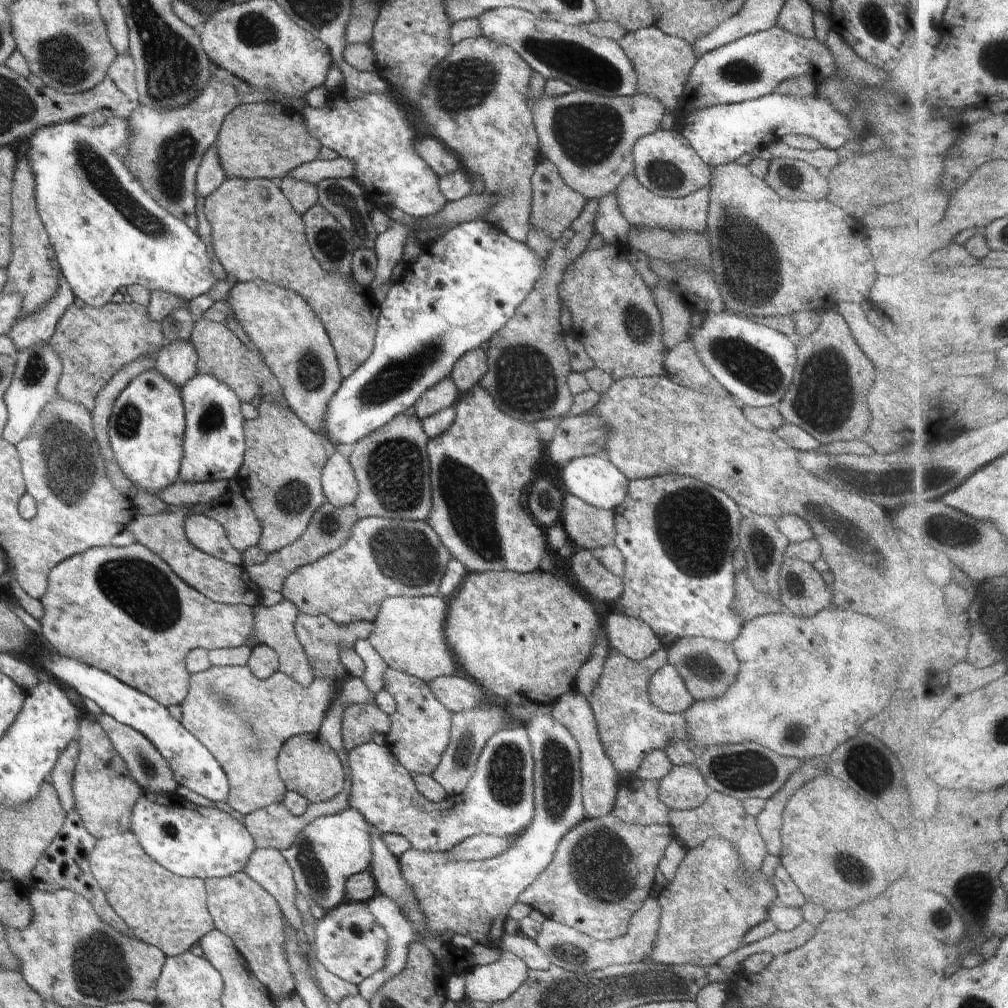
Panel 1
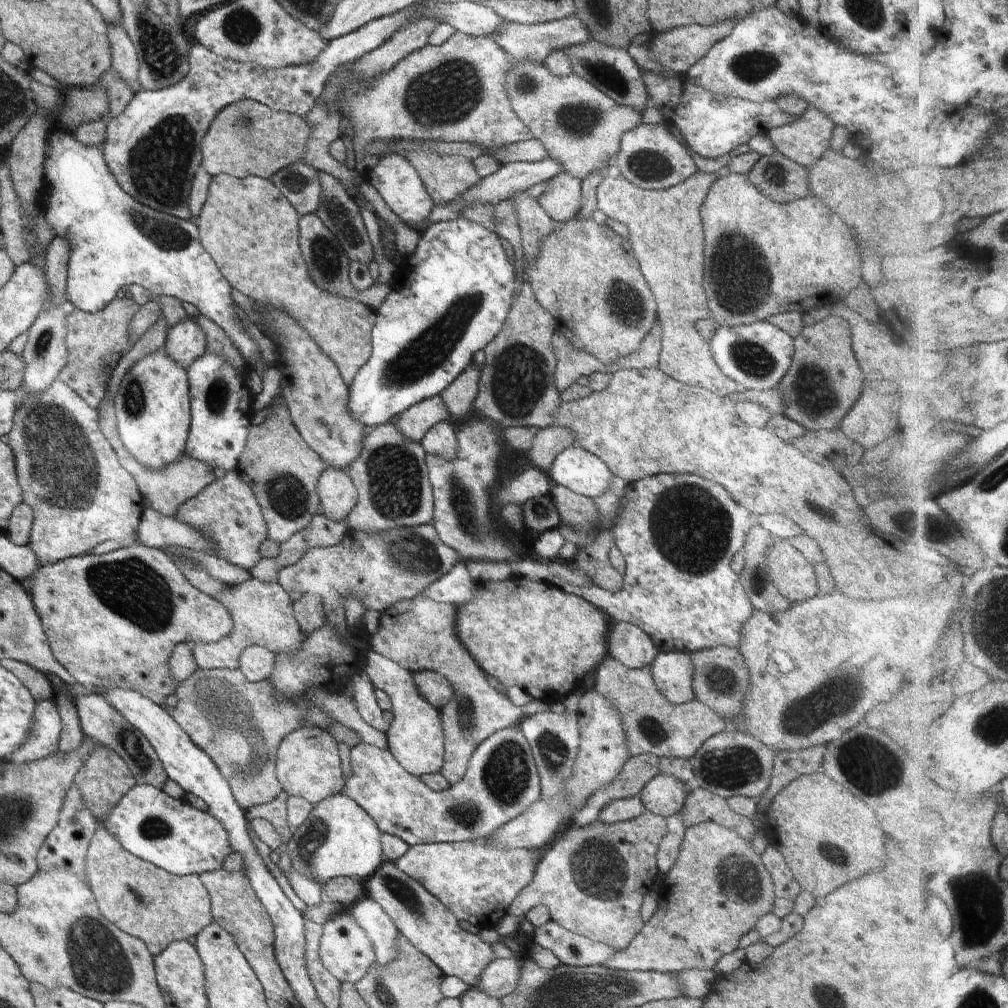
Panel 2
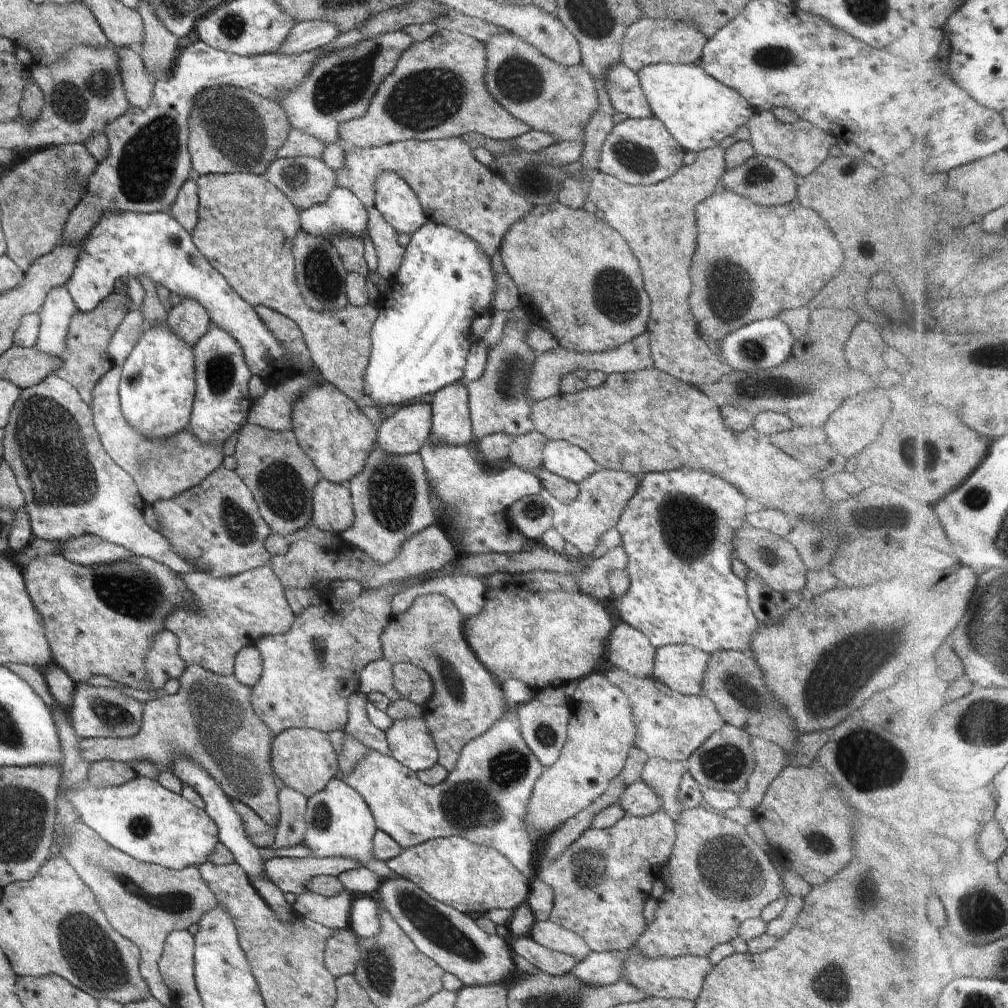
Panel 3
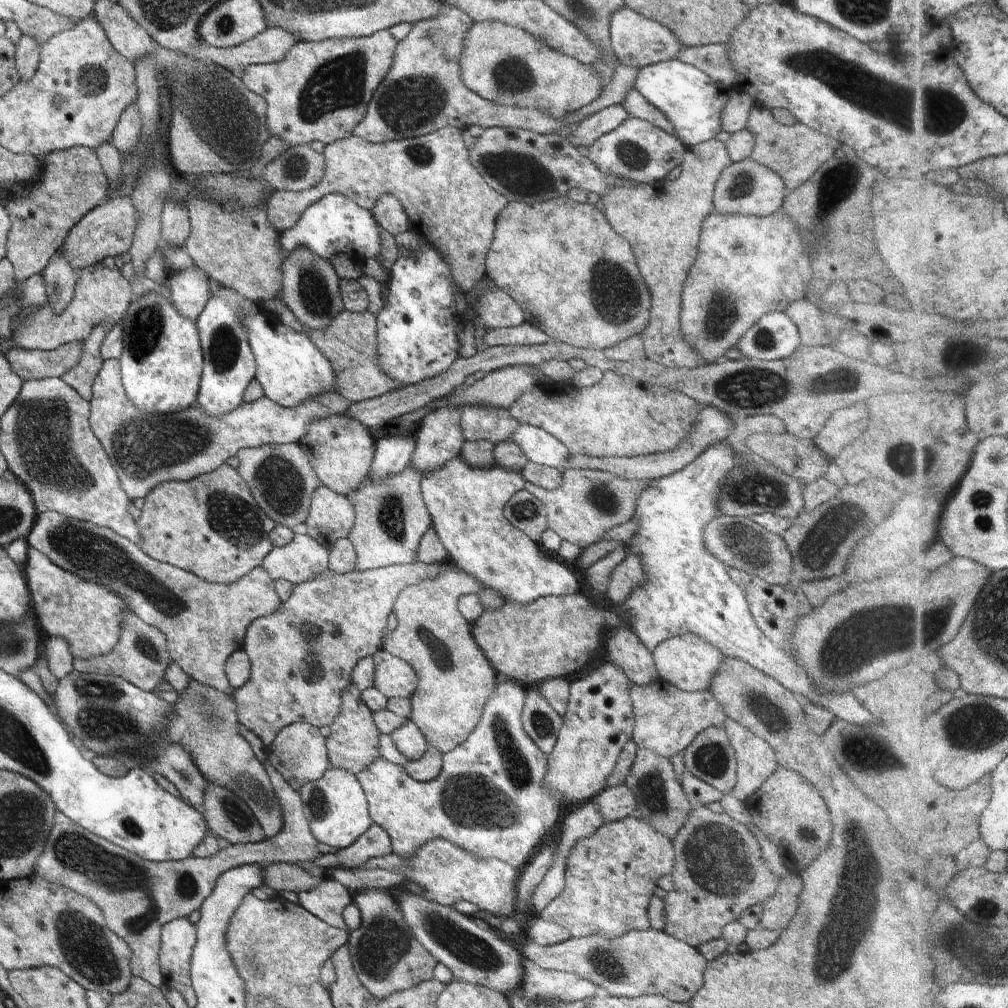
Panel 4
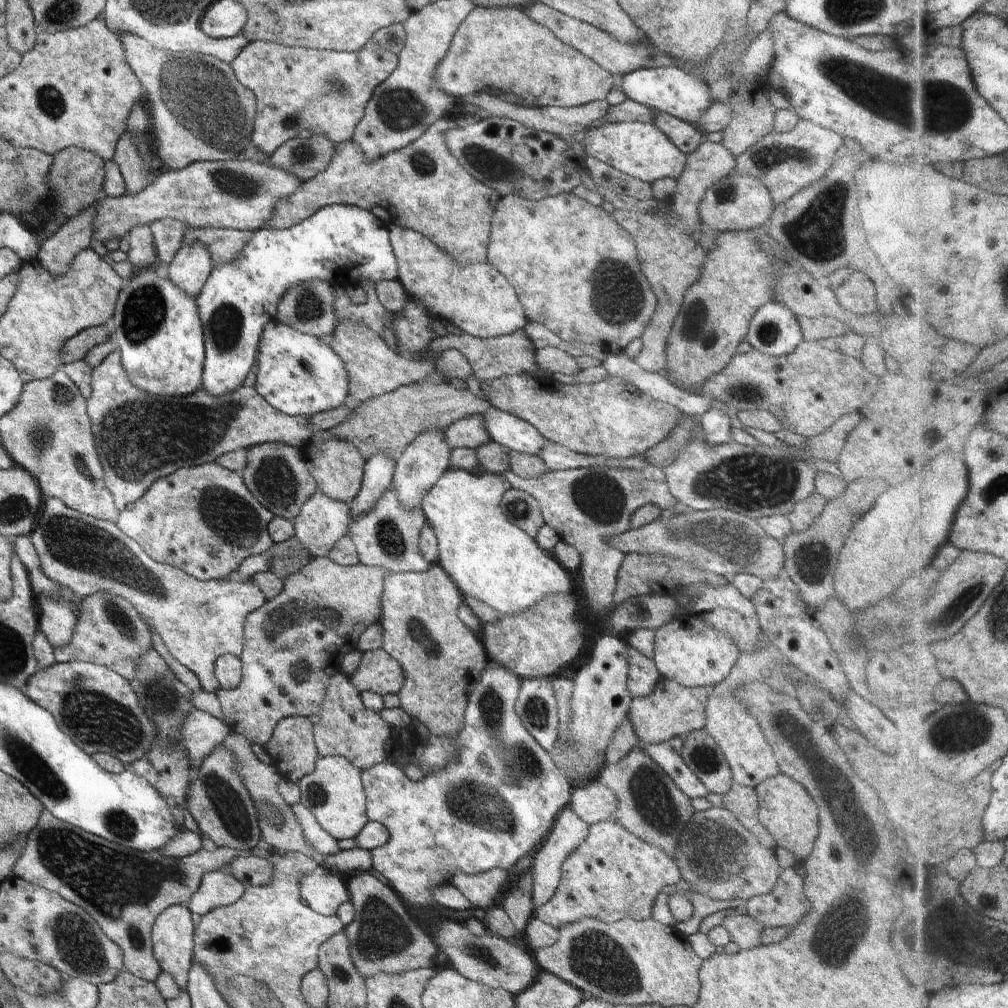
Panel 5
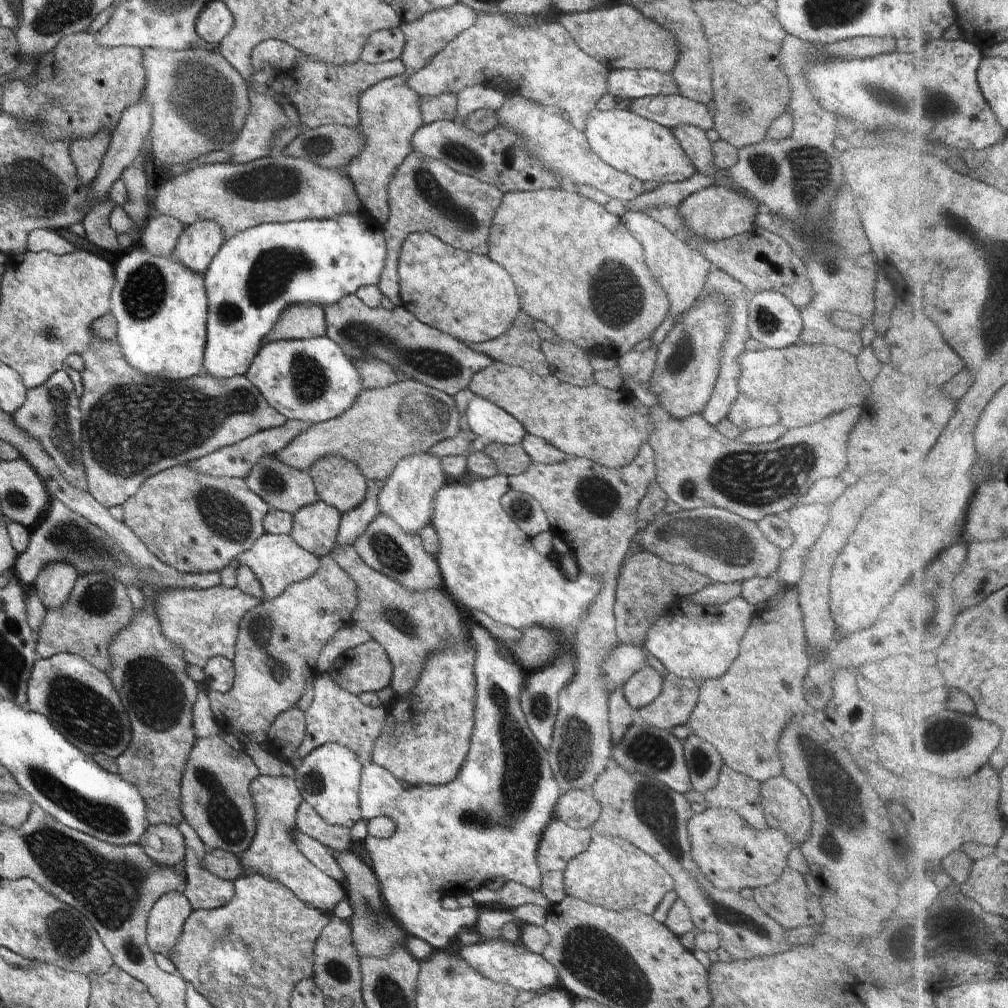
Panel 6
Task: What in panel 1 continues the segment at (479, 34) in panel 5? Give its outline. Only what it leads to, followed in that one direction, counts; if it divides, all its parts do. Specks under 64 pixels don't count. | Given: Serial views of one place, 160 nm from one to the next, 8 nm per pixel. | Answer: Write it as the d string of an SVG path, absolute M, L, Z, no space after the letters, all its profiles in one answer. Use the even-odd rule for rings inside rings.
M575 90L560 96L548 96L546 92L527 102L528 110L532 114L535 132L539 140L539 151L543 159L547 159L556 166L562 181L575 192L582 194L587 200L600 198L604 194L614 193L614 188L624 180L622 176L634 173L634 160L632 158L632 146L636 140L653 134L660 129L660 122L664 114L664 106L654 98L646 94L638 93L628 97L604 97L588 90Z

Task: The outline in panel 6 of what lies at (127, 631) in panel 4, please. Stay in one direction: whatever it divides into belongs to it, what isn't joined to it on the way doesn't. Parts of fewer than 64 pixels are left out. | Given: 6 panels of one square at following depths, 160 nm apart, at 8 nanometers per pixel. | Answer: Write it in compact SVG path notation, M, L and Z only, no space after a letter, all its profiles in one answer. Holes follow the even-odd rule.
M111 573L78 575L67 603L59 609L47 610L35 646L39 658L72 653L106 673L113 665L109 659L110 643L121 629L129 625L134 613L126 587Z

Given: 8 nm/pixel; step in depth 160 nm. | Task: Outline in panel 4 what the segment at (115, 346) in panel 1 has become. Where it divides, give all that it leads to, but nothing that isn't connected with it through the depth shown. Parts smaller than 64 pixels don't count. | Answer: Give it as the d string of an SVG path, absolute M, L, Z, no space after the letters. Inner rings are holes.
M96 325L91 333L82 341L81 355L78 364L65 372L61 379L71 386L84 400L92 398L92 383L96 375L100 374L102 363L100 347L106 336L108 325Z

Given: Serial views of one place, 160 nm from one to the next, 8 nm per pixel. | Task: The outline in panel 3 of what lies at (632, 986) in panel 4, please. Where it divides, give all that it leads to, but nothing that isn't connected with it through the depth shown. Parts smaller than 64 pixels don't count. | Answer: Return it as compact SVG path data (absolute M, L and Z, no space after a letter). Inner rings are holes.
M530 936L514 938L510 947L540 971L554 976L570 973L578 963L574 957L547 949ZM635 946L628 951L622 952L625 954L622 979L626 979L632 986L639 988L650 997L684 999L694 1003L700 992L702 992L706 975L713 967L708 957L699 957L696 955L648 959L640 952L636 953Z

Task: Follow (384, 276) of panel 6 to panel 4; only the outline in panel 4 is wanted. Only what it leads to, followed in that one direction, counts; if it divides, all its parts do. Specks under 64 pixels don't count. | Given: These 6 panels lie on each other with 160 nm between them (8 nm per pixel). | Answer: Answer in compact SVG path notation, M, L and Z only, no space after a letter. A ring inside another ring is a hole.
M444 127L421 137L383 143L368 142L364 137L352 134L326 145L323 155L326 160L324 176L315 187L299 193L274 191L269 196L269 222L278 232L292 228L306 208L327 194L343 194L362 208L371 211L377 198L388 193L396 196L403 204L411 220L412 231L422 235L423 239L428 240L441 252L441 255L445 256L449 267L453 268L454 278L461 290L471 296L470 306L478 302L479 295L485 289L492 289L495 286L494 281L486 275L485 258L493 241L496 219L506 208L509 200L496 192L472 166L469 149L464 145L462 132L458 127Z

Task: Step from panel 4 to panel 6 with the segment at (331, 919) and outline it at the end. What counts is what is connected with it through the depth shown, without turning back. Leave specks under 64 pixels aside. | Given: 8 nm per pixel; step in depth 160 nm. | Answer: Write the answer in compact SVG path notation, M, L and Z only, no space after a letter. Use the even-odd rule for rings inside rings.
M258 775L249 786L249 791L255 804L257 821L255 822L256 834L248 850L238 857L246 874L261 874L277 880L278 883L289 888L289 891L292 891L304 904L332 915L336 904L340 900L347 900L347 893L344 885L316 868L294 844L291 832L296 830L297 808L303 801L296 781L288 777Z

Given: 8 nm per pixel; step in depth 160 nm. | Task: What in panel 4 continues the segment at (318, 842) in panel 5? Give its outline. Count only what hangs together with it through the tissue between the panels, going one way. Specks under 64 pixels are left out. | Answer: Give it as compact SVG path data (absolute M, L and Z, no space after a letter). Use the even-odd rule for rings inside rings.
M271 756L264 766L270 777L273 791L282 808L283 827L276 836L267 837L259 843L230 845L218 851L211 858L201 859L192 856L183 861L152 862L140 858L137 854L128 852L126 849L113 845L103 838L97 837L79 824L76 824L76 822L72 822L65 814L56 809L52 830L45 840L43 851L33 866L34 875L41 876L48 882L64 885L79 895L89 898L96 906L100 906L100 910L102 910L102 914L106 918L108 928L122 940L125 940L133 952L129 962L133 976L140 977L151 985L160 988L160 985L165 983L159 965L162 927L174 919L188 918L193 912L199 911L204 899L207 899L212 894L217 878L223 872L246 865L265 866L271 863L299 864L313 862L313 860L322 855L317 849L318 841L314 838L309 822L304 814L303 802L299 793L285 778Z

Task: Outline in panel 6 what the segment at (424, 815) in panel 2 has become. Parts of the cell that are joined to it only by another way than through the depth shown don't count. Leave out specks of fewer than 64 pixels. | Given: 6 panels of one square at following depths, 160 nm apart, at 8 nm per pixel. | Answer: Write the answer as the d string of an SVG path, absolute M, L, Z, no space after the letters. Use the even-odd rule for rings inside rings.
M462 619L466 623L468 638L474 645L475 649L475 664L474 676L476 679L476 696L474 707L474 726L472 729L470 746L468 754L456 775L456 778L445 785L419 784L416 786L401 783L394 775L391 775L385 768L374 763L366 763L361 768L361 783L359 786L359 803L361 808L362 819L365 821L372 820L376 817L386 817L394 821L395 831L390 838L377 839L374 837L366 837L364 840L364 848L372 860L372 870L378 879L381 895L383 896L386 906L389 908L389 913L394 916L400 926L407 932L408 936L421 938L424 942L428 942L434 951L446 950L448 944L454 941L454 936L458 936L456 932L456 918L440 918L440 906L436 906L436 902L440 901L444 896L458 896L461 893L469 891L484 885L486 880L494 880L496 877L504 878L506 882L512 881L515 883L525 884L530 888L539 890L541 885L541 872L537 863L537 848L547 827L547 824L554 818L554 807L556 806L558 797L562 794L556 779L551 771L550 763L548 762L548 753L545 748L536 740L532 734L530 727L525 719L525 714L521 709L519 701L520 693L522 692L525 680L528 673L518 662L510 658L505 652L502 643L492 637L491 633L485 629L476 620Z

